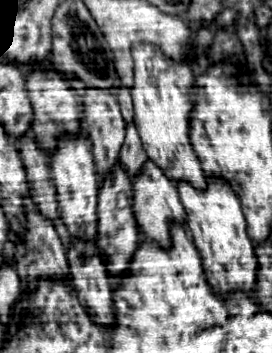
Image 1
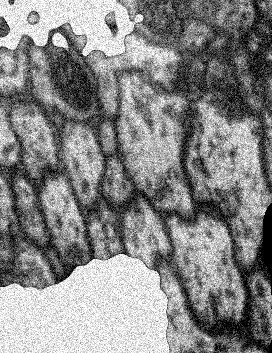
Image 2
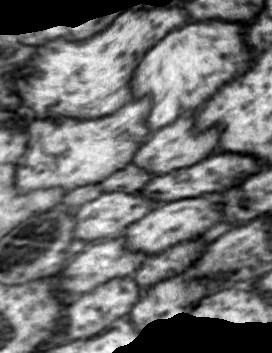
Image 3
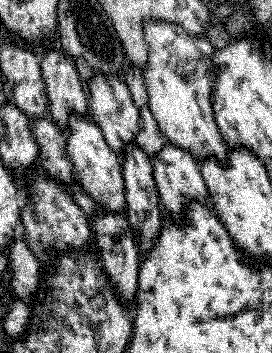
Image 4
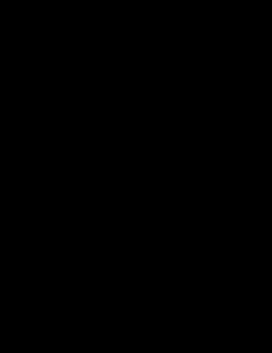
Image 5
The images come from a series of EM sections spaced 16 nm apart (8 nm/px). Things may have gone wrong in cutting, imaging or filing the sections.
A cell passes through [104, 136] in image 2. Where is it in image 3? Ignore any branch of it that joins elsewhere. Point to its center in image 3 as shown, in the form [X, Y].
[75, 197]

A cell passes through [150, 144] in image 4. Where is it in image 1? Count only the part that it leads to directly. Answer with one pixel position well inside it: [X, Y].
[132, 156]

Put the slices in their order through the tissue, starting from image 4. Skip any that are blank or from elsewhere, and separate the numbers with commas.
4, 3, 1, 2

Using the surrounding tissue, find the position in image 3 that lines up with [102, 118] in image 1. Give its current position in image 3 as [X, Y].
[106, 219]

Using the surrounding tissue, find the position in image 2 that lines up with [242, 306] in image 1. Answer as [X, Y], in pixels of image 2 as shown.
[232, 337]

